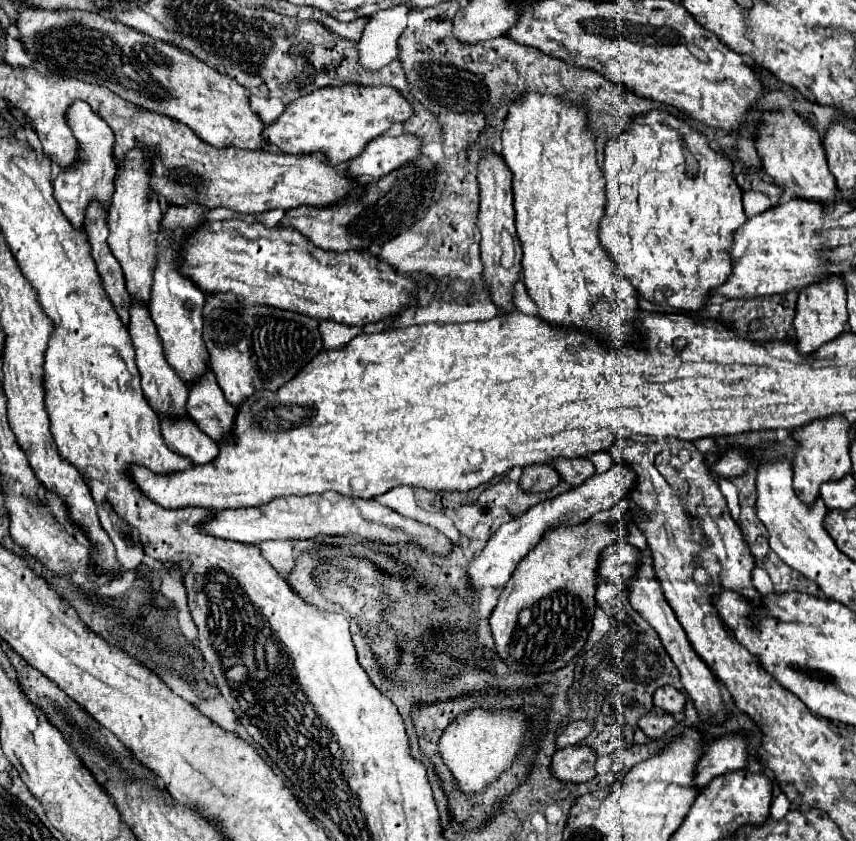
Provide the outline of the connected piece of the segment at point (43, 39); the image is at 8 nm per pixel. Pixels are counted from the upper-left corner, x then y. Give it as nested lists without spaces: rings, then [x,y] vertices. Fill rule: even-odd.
[[[20,6],[14,26],[18,30],[18,40],[24,44],[26,54],[36,56],[36,62],[48,66],[54,74],[106,86],[112,92],[116,92],[122,100],[136,104],[136,108],[144,108],[148,112],[180,120],[182,124],[192,128],[196,136],[200,136],[206,144],[212,144],[214,148],[236,146],[236,148],[260,150],[260,146],[264,144],[262,130],[266,124],[250,110],[246,90],[228,76],[202,64],[192,54],[184,54],[162,40],[130,30],[128,26],[108,20],[98,12],[86,12],[86,10],[70,10],[70,8],[42,10],[34,6]]]

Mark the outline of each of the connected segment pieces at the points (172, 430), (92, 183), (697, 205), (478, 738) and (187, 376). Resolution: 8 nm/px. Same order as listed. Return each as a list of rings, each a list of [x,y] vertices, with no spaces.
[[[188,416],[180,420],[162,420],[162,434],[172,452],[190,458],[194,464],[208,464],[218,456],[218,444]]]
[[[74,102],[68,110],[68,124],[78,140],[80,146],[80,160],[76,162],[74,168],[58,174],[54,180],[54,198],[62,210],[62,214],[68,218],[68,222],[76,228],[84,226],[84,216],[86,208],[92,202],[102,204],[104,208],[112,200],[114,192],[114,178],[116,178],[116,160],[112,154],[112,144],[114,144],[114,134],[110,126],[96,114],[86,102]]]
[[[652,110],[646,116],[638,116],[632,126],[628,128],[628,132],[624,132],[622,136],[618,136],[616,140],[610,140],[606,144],[606,152],[604,152],[604,178],[606,178],[606,206],[604,206],[604,216],[600,220],[600,228],[598,228],[598,238],[602,248],[610,254],[610,258],[616,262],[616,274],[624,280],[628,280],[642,298],[646,298],[652,304],[662,304],[662,306],[672,306],[674,310],[680,312],[696,312],[696,310],[704,310],[712,290],[716,290],[720,284],[724,284],[724,280],[728,280],[728,272],[730,272],[730,260],[728,260],[728,248],[732,248],[732,232],[736,228],[740,228],[740,224],[746,222],[746,214],[742,208],[742,190],[738,188],[738,184],[734,182],[732,176],[732,162],[728,158],[724,158],[722,154],[714,152],[708,146],[708,140],[704,134],[700,134],[698,130],[690,128],[686,122],[682,124],[680,120],[674,120],[674,116],[662,112],[662,110]]]
[[[472,710],[444,730],[440,738],[440,754],[444,756],[444,764],[454,774],[458,786],[468,794],[476,794],[514,762],[516,752],[520,752],[524,732],[526,718],[518,712],[510,714],[504,710]]]
[[[188,204],[188,206],[168,206],[166,218],[162,222],[164,228],[164,240],[158,246],[158,264],[154,270],[154,286],[152,286],[152,300],[150,300],[150,316],[156,324],[162,348],[164,348],[164,358],[168,364],[176,370],[180,380],[184,380],[186,386],[196,382],[200,376],[204,376],[210,370],[210,356],[206,350],[206,344],[202,340],[202,308],[204,308],[204,292],[192,284],[192,280],[184,278],[178,272],[178,246],[182,236],[196,226],[204,222],[206,210],[200,204]]]

